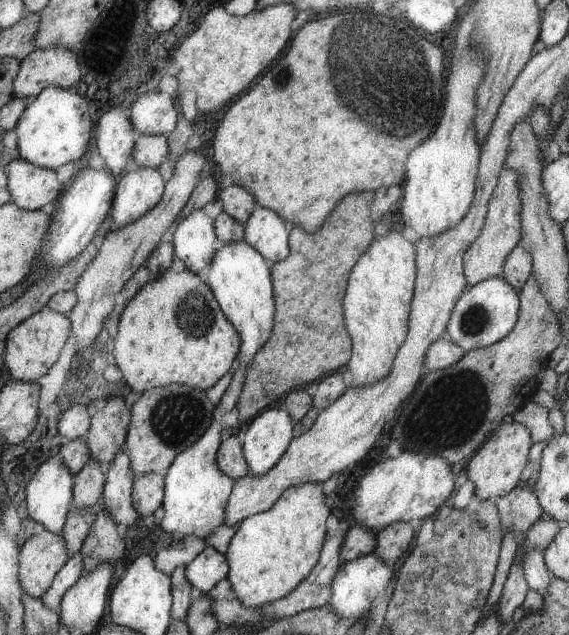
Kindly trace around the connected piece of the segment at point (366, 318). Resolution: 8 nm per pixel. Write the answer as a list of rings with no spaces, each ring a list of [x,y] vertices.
[[[391,230],[387,235],[377,235],[374,243],[362,256],[362,262],[354,268],[354,278],[350,278],[350,290],[346,290],[346,326],[350,326],[350,334],[354,334],[354,356],[346,366],[352,374],[353,386],[372,386],[386,378],[393,369],[394,358],[402,342],[409,335],[409,314],[412,312],[413,294],[416,291],[417,281],[417,254],[414,246],[404,240],[404,236],[396,230]]]

